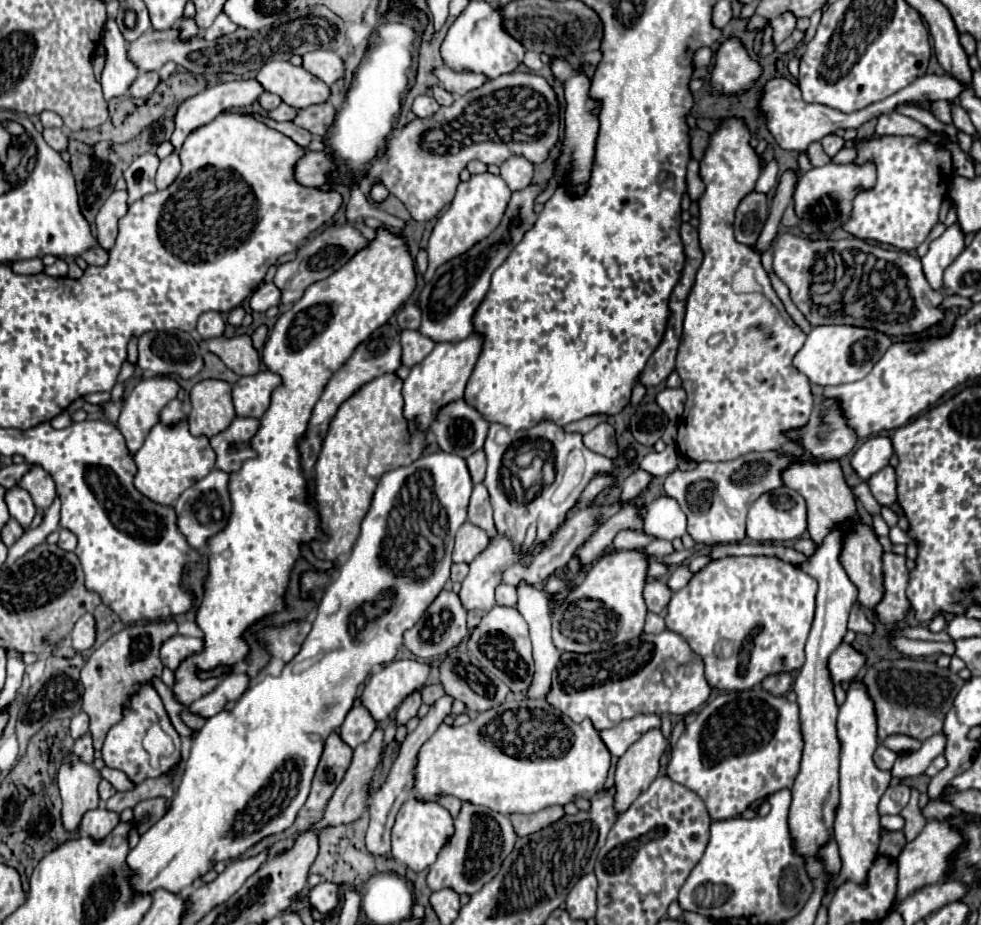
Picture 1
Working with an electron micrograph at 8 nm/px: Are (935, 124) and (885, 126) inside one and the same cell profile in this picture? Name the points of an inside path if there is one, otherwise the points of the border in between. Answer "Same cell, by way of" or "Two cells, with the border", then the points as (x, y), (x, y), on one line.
Two cells, with the border (896, 112), (922, 123), (928, 132)

